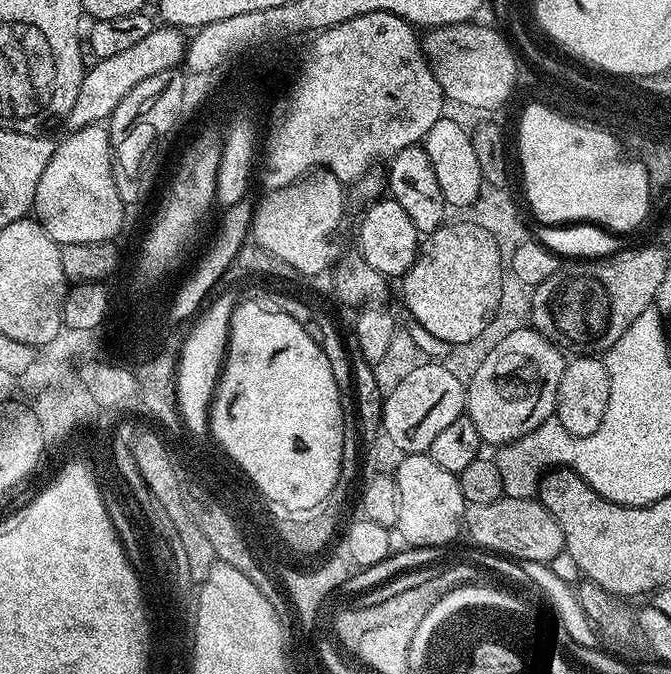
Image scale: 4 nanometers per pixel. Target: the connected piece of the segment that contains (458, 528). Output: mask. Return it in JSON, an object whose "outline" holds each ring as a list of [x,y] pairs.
{"outline":[[[414,452],[401,455],[400,461],[394,469],[396,485],[398,486],[398,532],[408,539],[409,545],[418,548],[439,549],[439,544],[448,544],[456,535],[461,534],[464,523],[466,503],[459,489],[457,473],[450,470],[442,470],[434,461],[423,452]]]}

